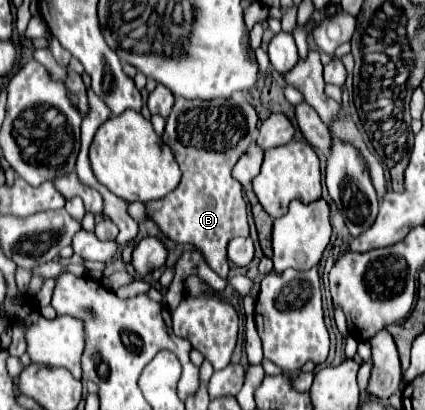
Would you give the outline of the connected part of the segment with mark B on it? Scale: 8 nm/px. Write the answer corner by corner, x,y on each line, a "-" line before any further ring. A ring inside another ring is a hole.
178,98
162,134
162,140
172,148
182,170
182,182
162,200
148,202
150,218
170,240
198,248
206,264
223,279
227,279
230,272
226,242
236,236
248,236
248,208
242,186
232,178
232,166
252,142
256,122
258,116
254,108
240,98
206,102

